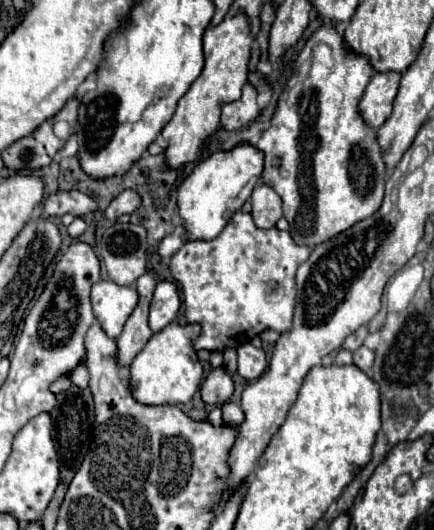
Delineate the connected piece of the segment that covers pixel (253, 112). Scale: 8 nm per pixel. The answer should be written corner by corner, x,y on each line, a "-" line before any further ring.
246,84
242,88
240,100
222,106
220,124
224,130
238,130
238,128
250,124
258,114
260,114
260,108
256,104
256,88

